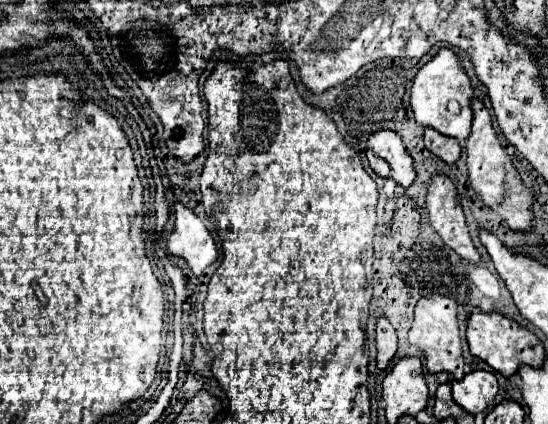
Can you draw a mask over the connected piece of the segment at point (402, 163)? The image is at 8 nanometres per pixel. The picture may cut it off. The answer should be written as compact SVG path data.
M379 130L369 136L367 160L373 172L381 178L393 178L405 188L415 180L411 156L403 146L401 136L391 130Z

